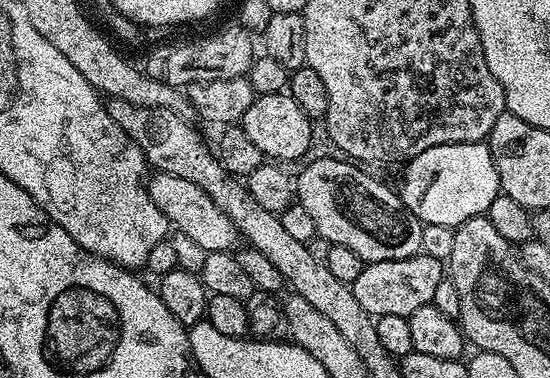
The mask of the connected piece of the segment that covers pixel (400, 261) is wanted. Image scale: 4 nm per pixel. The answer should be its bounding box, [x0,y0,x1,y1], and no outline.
[350,254,446,317]

